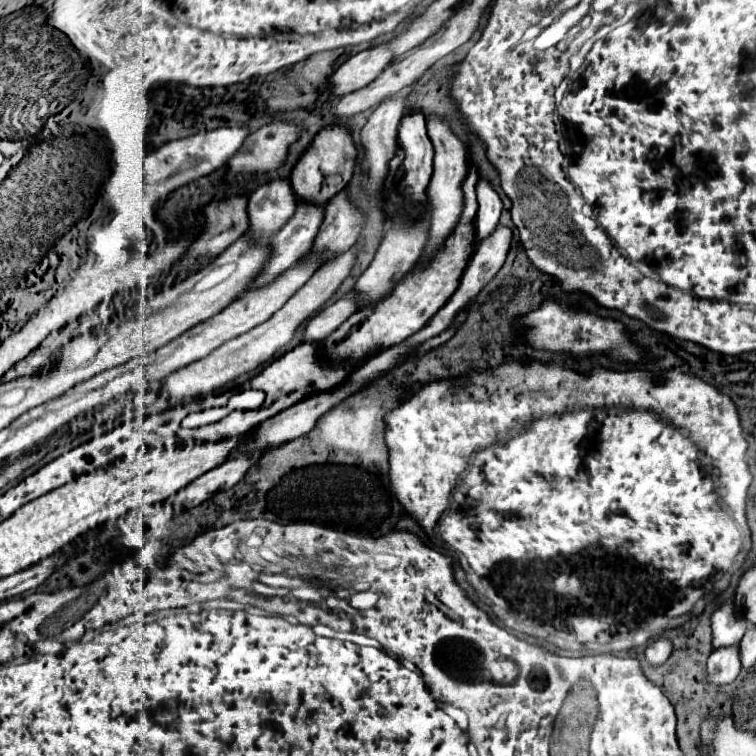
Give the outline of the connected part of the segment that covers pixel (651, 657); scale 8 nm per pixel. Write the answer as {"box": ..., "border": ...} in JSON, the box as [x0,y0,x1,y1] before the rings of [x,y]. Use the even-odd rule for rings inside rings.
{"box":[645,639,671,667],"border":[[[655,639],[645,649],[645,659],[653,667],[663,665],[669,659],[669,655],[671,655],[671,641],[669,639]]]}

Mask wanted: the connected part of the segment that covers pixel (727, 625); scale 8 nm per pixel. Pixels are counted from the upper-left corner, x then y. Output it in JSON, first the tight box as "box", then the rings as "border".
{"box":[711,599,745,649],"border":[[[727,599],[721,609],[717,609],[711,617],[711,629],[713,629],[713,649],[737,645],[741,637],[745,635],[745,621],[737,621],[733,617],[733,599]]]}

